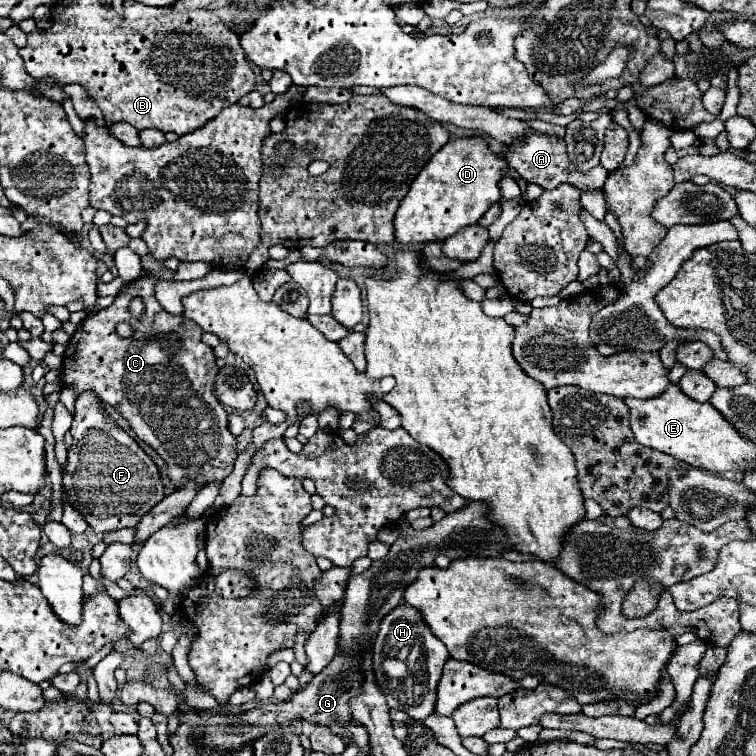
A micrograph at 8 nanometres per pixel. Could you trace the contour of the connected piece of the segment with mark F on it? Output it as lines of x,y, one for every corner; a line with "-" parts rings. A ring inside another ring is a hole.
86,391
76,399
76,415
70,433
74,443
68,449
62,485
68,503
84,515
94,533
128,527
128,523
132,523
132,497
160,497
160,493
164,493
154,461
124,429
104,415
102,403
94,391

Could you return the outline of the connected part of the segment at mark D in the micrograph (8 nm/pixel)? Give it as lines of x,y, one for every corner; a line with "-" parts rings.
456,139
446,143
430,163
422,169
422,175
414,179
410,195
402,199
398,215
394,215
394,237
398,243
432,243
444,241
464,227
476,225
478,219
500,201
498,181
506,173
506,163
500,155
488,149
482,139

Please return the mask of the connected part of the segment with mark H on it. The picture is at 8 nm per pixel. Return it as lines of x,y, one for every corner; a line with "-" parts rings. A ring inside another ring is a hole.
404,603
396,609
392,609
386,619
380,625
374,649
372,649
372,671
376,675
376,683
382,689
386,703
390,709
406,711
412,719
426,719
428,715
434,713
434,699
436,699
436,687
438,679
442,677
442,667
448,661
448,651
446,647
434,639
432,631
428,625
422,621
420,611
414,607
406,607
-
414,653
418,655
412,667
408,665
408,655
-
400,663
406,663
400,665
-
400,671
410,671
408,675
398,675

